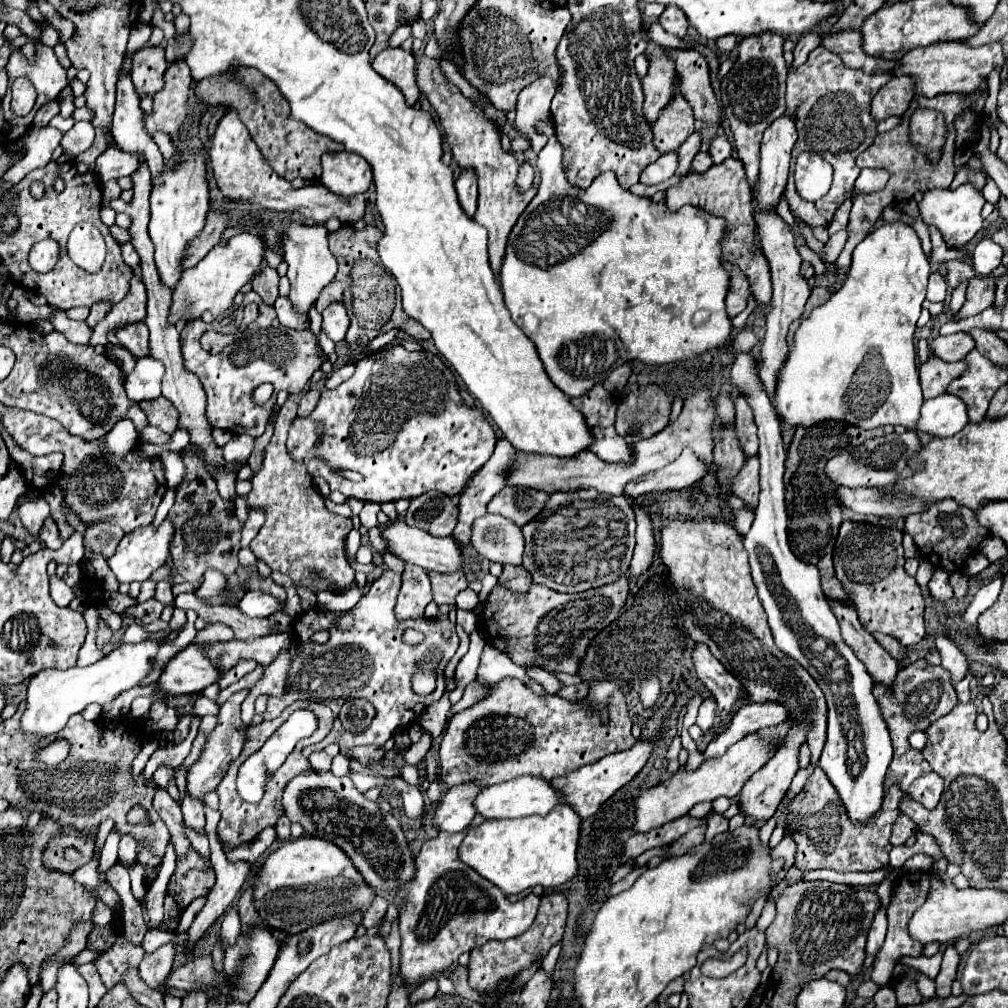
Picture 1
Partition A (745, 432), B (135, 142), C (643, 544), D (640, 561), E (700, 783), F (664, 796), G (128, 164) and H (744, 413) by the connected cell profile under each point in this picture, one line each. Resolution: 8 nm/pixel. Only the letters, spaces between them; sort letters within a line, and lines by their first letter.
A H
B
C D
E F
G

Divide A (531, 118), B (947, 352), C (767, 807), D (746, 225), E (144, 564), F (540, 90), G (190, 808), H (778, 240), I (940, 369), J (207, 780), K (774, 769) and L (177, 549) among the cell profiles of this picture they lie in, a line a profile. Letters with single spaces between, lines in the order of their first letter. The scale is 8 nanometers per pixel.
A F
B
C K
D
E
G
H
I
J
L

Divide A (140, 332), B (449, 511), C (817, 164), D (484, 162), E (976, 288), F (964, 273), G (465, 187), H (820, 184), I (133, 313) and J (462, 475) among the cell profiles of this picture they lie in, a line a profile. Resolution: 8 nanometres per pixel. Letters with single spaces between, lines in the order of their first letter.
A
B
C H
D
E
F
G
I
J

